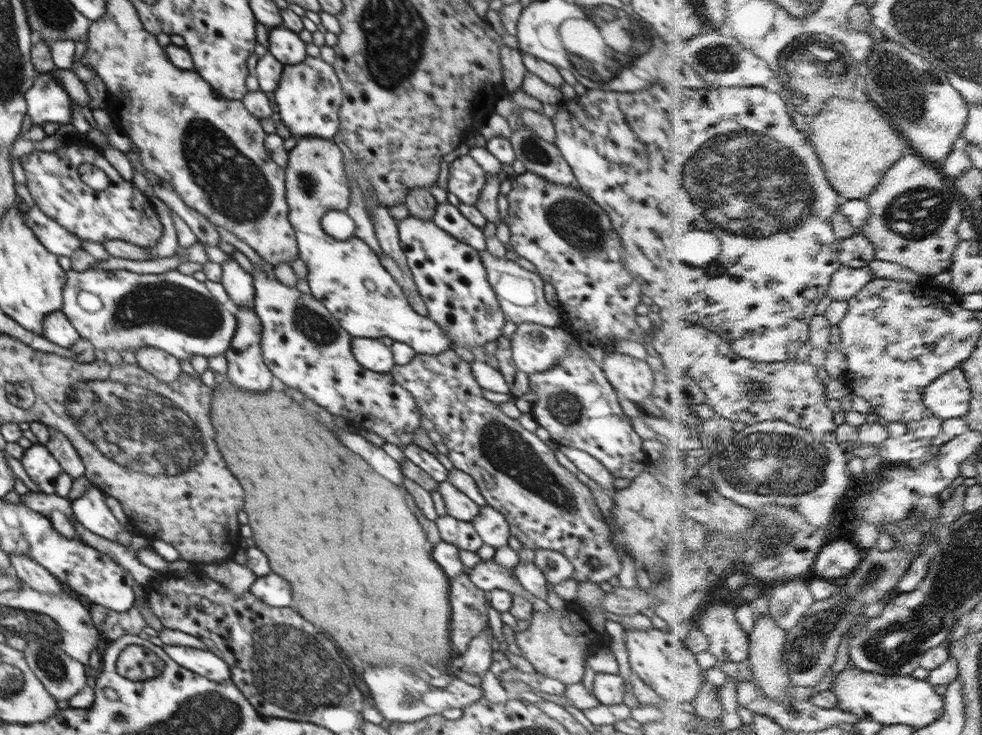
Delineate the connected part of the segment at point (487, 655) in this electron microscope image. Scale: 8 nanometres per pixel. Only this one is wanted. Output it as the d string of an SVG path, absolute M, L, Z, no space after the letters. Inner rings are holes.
M485 629L462 653L464 670L480 678L484 678L492 665L492 652L494 650L490 643L490 630Z

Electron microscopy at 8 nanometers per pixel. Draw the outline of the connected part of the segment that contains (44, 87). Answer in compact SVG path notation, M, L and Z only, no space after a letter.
M38 73L34 84L26 91L27 114L33 125L42 126L49 122L68 124L73 116L72 99L60 81L48 73Z

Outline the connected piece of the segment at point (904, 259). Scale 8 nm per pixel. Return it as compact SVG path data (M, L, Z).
M917 153L902 158L886 173L877 192L867 200L871 204L872 214L861 232L874 242L879 260L897 262L932 277L953 267L959 244L963 241L958 236L958 226L964 220L964 208L960 198L948 186L946 175L937 164L925 160Z

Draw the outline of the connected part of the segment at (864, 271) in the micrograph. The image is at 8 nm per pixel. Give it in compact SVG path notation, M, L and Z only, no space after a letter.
M844 265L834 275L829 288L829 296L833 300L852 300L865 287L868 287L874 279L874 271L870 270L869 266L854 269Z

